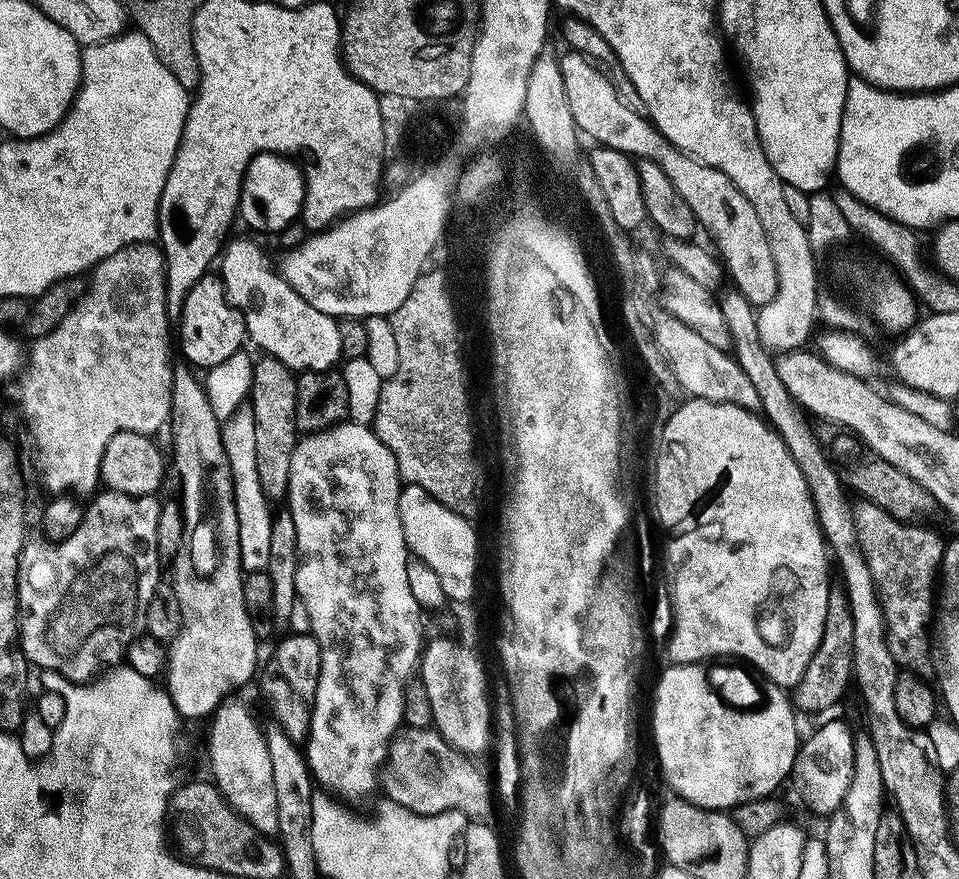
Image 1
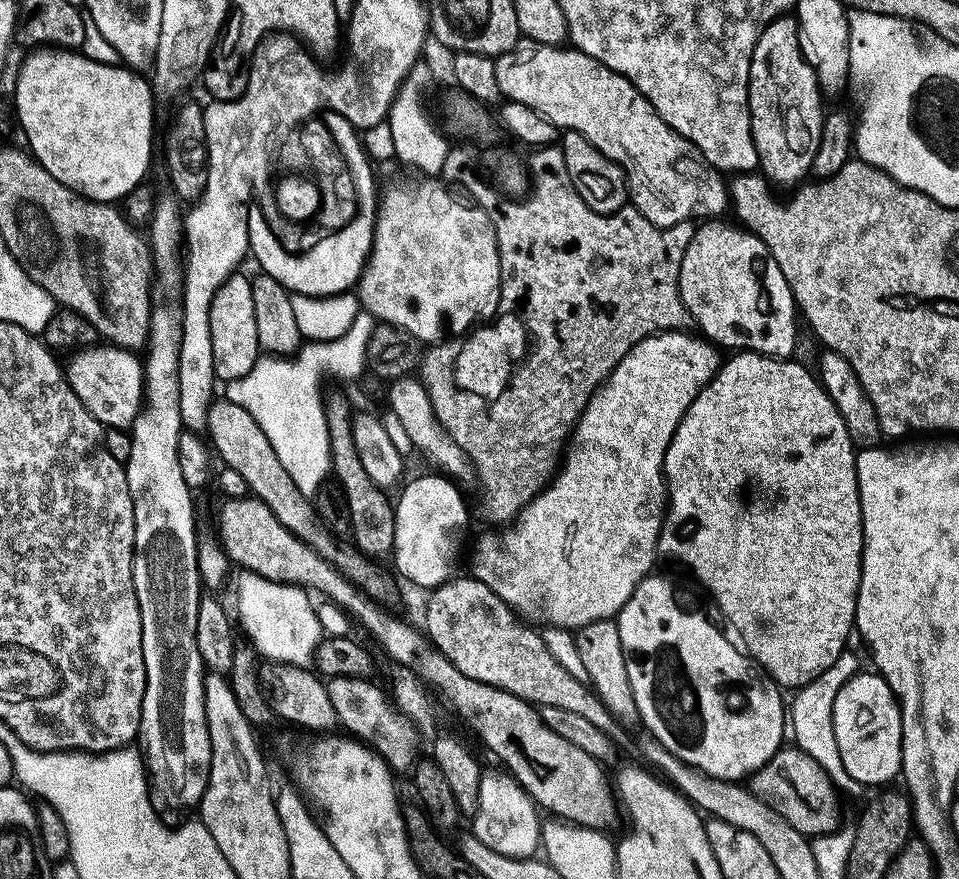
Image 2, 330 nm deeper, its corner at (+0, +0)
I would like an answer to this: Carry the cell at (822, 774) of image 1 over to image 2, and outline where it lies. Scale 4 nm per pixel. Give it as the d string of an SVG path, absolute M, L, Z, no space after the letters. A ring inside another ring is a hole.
M861 671L842 686L838 702L834 702L834 734L838 737L842 766L846 766L846 774L859 784L888 786L895 776L897 779L903 773L900 702L883 676L875 671Z

